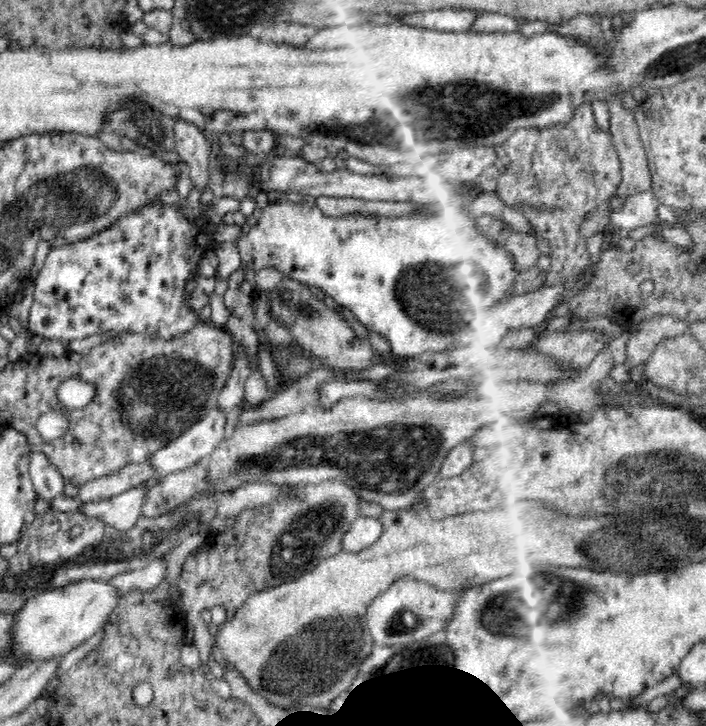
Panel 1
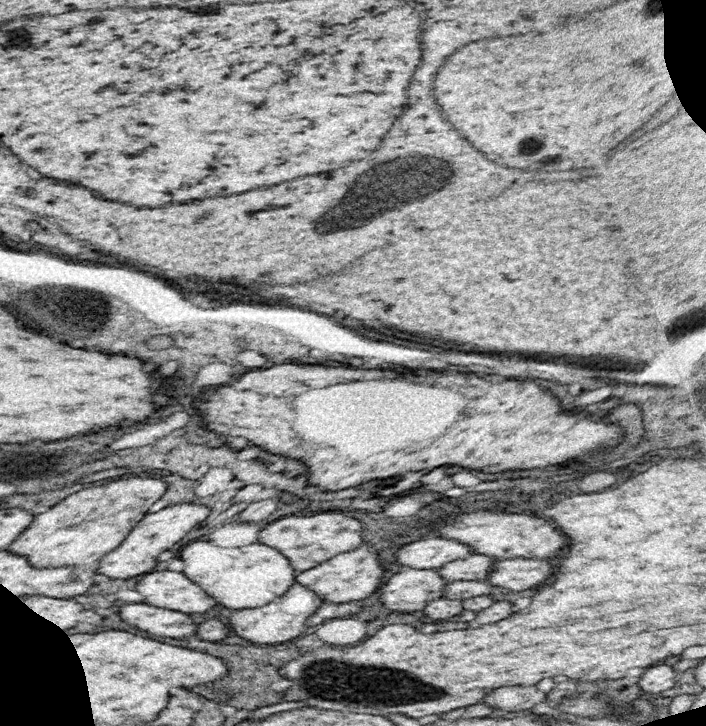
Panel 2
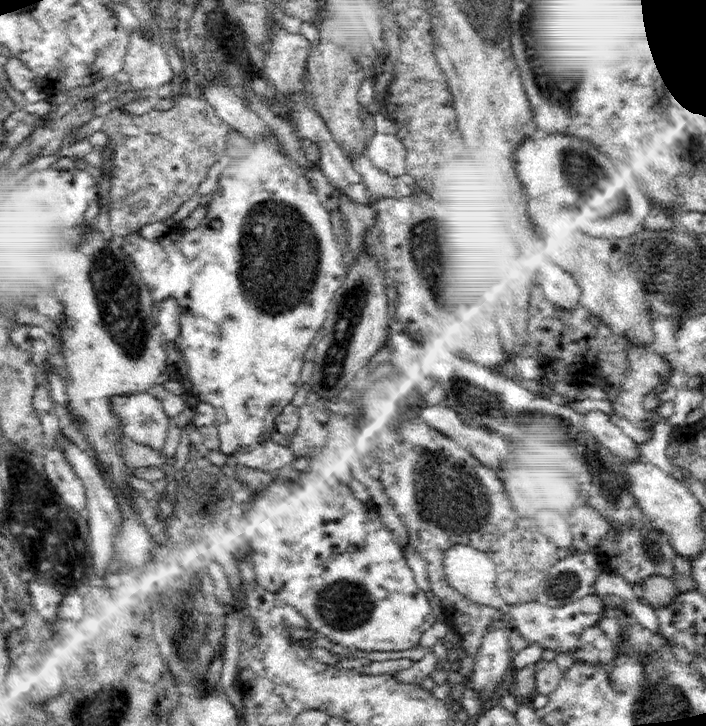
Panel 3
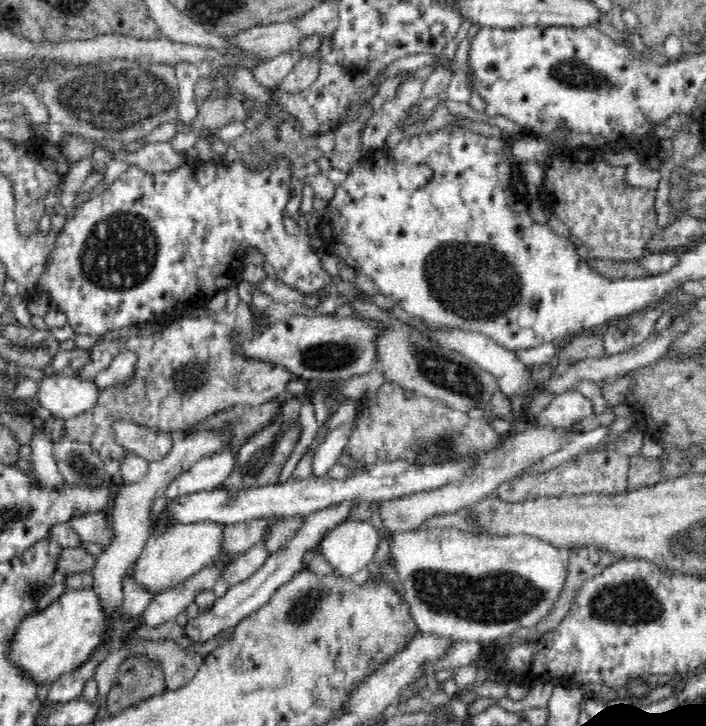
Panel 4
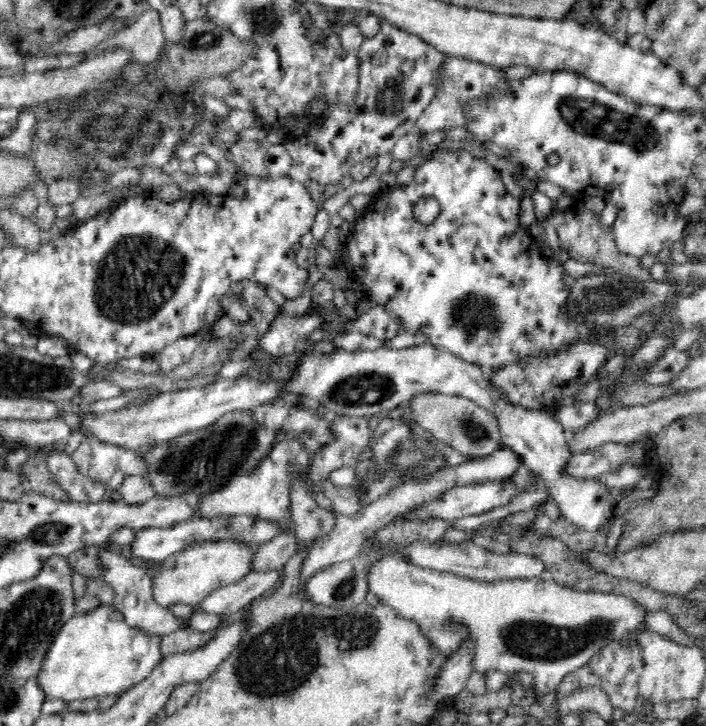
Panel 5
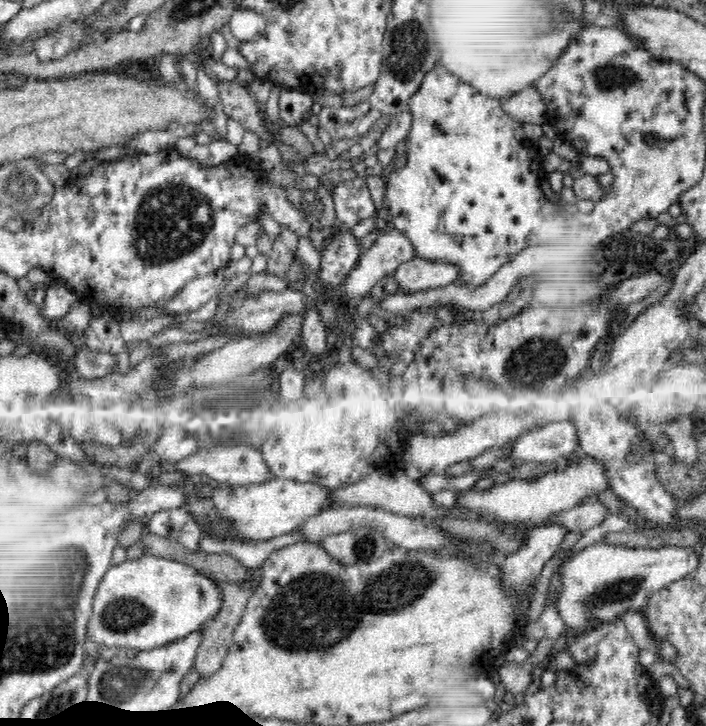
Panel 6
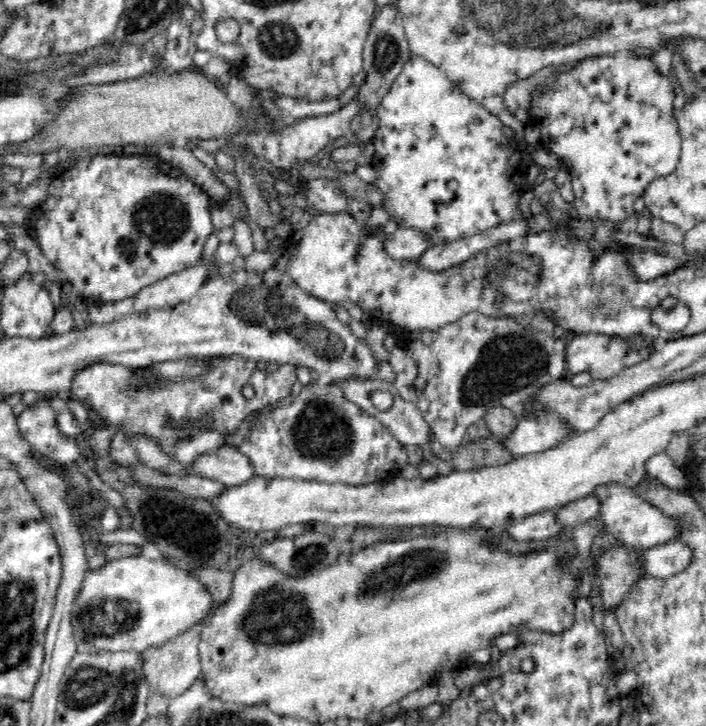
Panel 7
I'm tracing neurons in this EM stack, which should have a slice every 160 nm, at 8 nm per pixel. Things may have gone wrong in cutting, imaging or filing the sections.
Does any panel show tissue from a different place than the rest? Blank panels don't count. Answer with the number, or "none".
2

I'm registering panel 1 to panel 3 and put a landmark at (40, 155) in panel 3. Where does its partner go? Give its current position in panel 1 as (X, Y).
(596, 75)

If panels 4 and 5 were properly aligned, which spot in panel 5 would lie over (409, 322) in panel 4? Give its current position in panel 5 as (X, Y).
(414, 360)

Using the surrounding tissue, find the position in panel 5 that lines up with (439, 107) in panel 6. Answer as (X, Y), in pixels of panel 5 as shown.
(418, 152)

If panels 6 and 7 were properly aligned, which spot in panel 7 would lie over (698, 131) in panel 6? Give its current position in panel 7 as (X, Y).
(677, 132)

